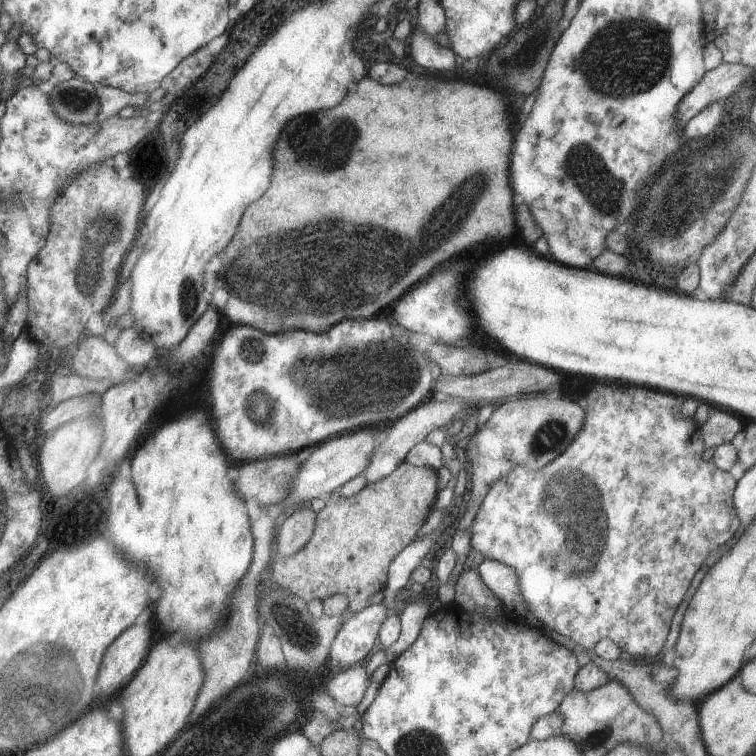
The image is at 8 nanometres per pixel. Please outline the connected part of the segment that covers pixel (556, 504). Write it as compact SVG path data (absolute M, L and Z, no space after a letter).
M596 384L592 392L588 392L582 402L585 408L585 418L582 428L578 430L570 446L566 447L563 454L554 458L548 465L540 470L532 472L516 466L506 478L489 486L489 493L484 497L480 505L474 526L471 532L471 548L480 552L485 559L496 560L514 568L518 574L520 590L524 602L528 604L534 618L542 624L541 630L554 630L572 640L574 644L591 651L594 645L602 638L610 638L614 644L618 644L624 653L636 656L636 658L652 658L658 656L664 640L668 638L670 620L680 606L682 598L686 596L690 582L694 574L700 570L704 558L710 554L712 548L728 544L741 522L734 510L734 489L737 481L729 471L723 471L712 460L704 462L704 440L698 432L698 424L694 418L682 418L680 416L680 404L684 402L684 396L676 396L670 392L654 390L654 388L642 388L642 386L621 386L616 384Z

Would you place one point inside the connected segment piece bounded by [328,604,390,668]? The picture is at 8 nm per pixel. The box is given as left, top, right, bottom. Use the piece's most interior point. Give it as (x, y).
(356, 636)

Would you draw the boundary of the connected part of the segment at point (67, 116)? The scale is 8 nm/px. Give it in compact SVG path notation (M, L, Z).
M71 78L48 92L50 104L58 118L72 124L90 124L99 118L100 100L93 84L84 78Z

